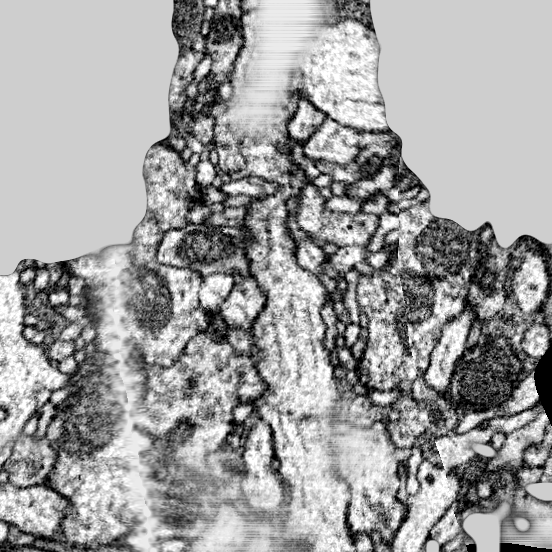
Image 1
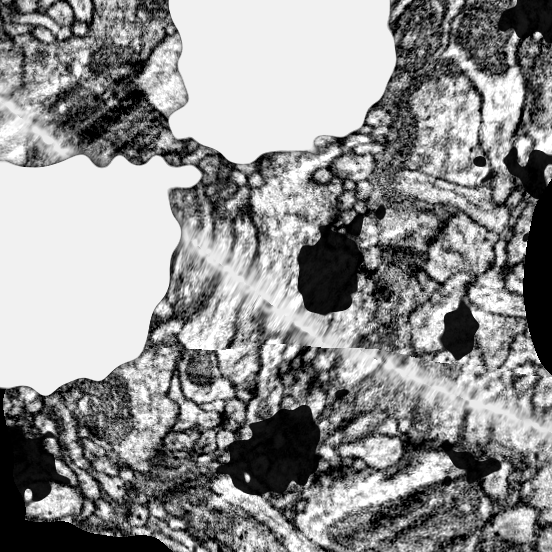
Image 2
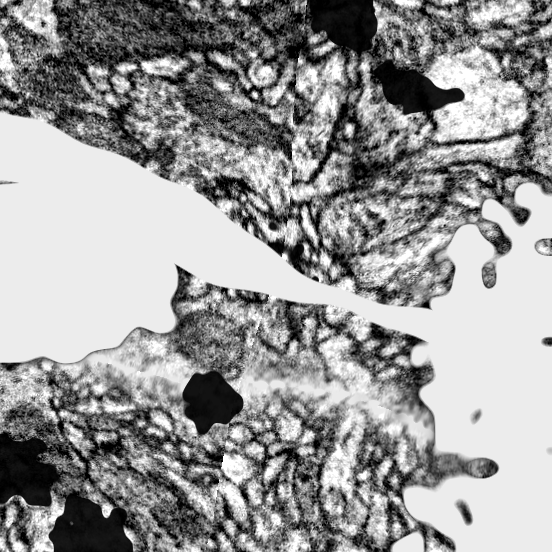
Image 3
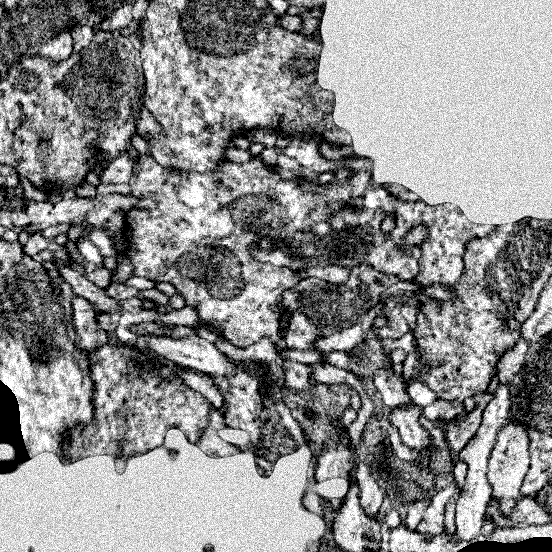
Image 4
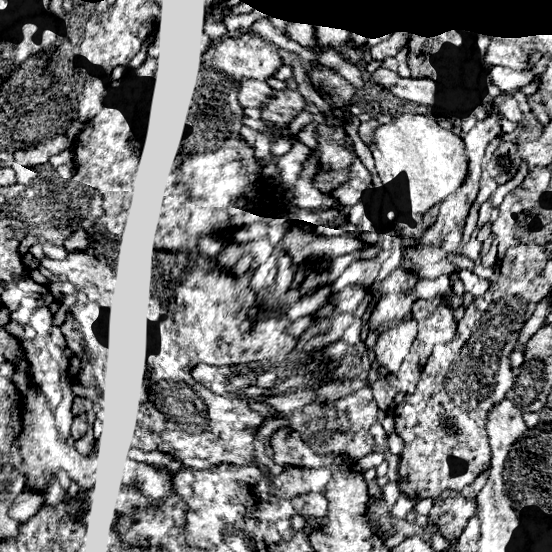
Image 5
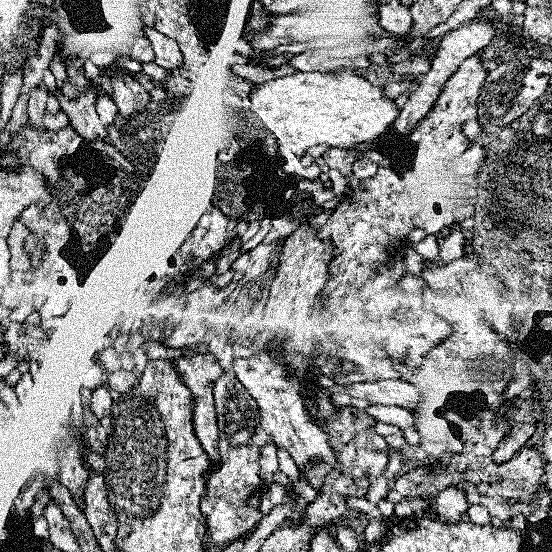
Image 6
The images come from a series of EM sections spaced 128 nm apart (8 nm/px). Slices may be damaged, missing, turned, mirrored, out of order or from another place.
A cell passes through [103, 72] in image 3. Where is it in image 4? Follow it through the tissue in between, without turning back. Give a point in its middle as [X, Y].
[122, 18]

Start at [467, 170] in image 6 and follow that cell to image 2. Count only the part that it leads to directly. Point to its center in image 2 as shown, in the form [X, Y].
[376, 118]

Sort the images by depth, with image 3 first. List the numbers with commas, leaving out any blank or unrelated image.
3, 4, 5, 1, 6, 2

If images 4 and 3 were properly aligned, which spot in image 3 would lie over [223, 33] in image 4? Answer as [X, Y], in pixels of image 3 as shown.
[212, 109]

